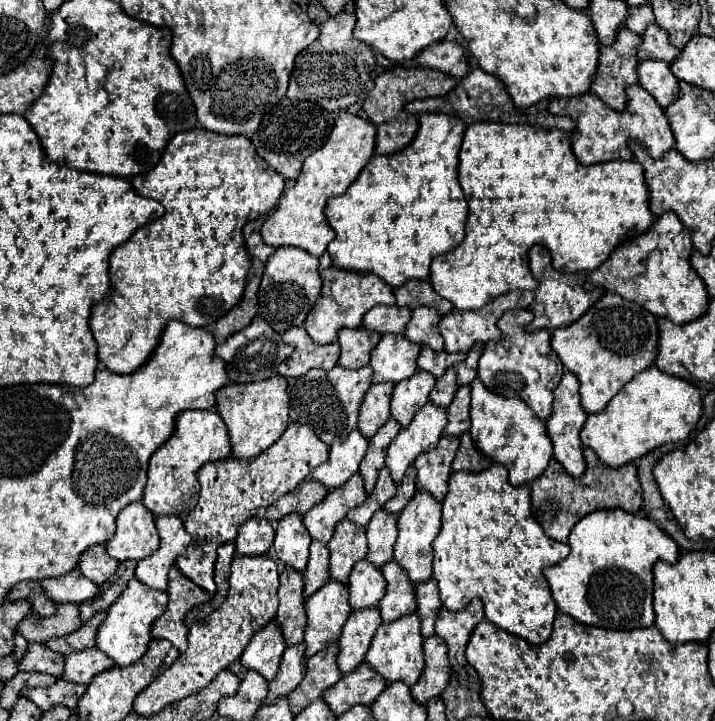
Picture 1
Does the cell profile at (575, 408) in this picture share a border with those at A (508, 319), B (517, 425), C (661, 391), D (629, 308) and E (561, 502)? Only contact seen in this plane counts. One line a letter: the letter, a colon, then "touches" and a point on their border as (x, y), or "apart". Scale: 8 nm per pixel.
A: touches (553, 395)
B: touches (550, 439)
C: touches (580, 431)
D: touches (578, 389)
E: touches (567, 470)

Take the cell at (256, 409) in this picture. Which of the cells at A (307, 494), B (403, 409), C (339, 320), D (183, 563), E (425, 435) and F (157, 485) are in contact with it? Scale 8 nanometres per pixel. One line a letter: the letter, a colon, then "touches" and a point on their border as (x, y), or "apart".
A: apart
B: apart
C: apart
D: touches (265, 448)
E: apart
F: touches (226, 428)

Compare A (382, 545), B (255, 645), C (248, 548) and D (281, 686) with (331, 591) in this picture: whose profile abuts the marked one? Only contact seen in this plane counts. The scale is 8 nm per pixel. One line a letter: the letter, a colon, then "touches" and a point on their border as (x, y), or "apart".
A: apart
B: apart
C: apart
D: touches (304, 650)

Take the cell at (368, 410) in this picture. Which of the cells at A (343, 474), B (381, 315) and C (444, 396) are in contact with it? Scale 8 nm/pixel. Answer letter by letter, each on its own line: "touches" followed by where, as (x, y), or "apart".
A: touches (362, 433)
B: apart
C: apart

